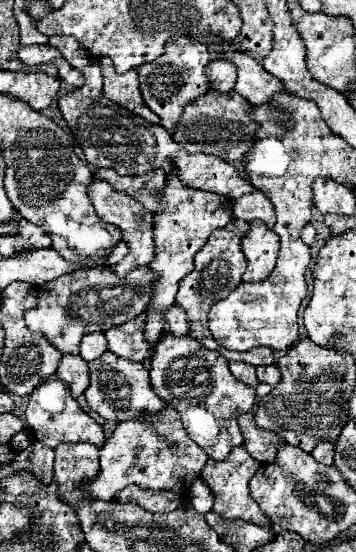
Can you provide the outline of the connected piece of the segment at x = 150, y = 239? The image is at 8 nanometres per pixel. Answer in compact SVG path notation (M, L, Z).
M94 178L92 188L90 188L90 198L92 198L92 204L96 208L96 214L102 220L118 226L122 230L122 240L126 240L128 248L130 248L130 252L126 254L126 258L120 264L116 264L114 272L118 276L126 276L130 270L148 266L154 260L154 236L152 236L154 214L148 212L148 210L144 210L142 204L136 202L134 198L130 198L130 196L118 192L118 190L114 190L108 182L102 182L102 180L96 180L96 178Z

